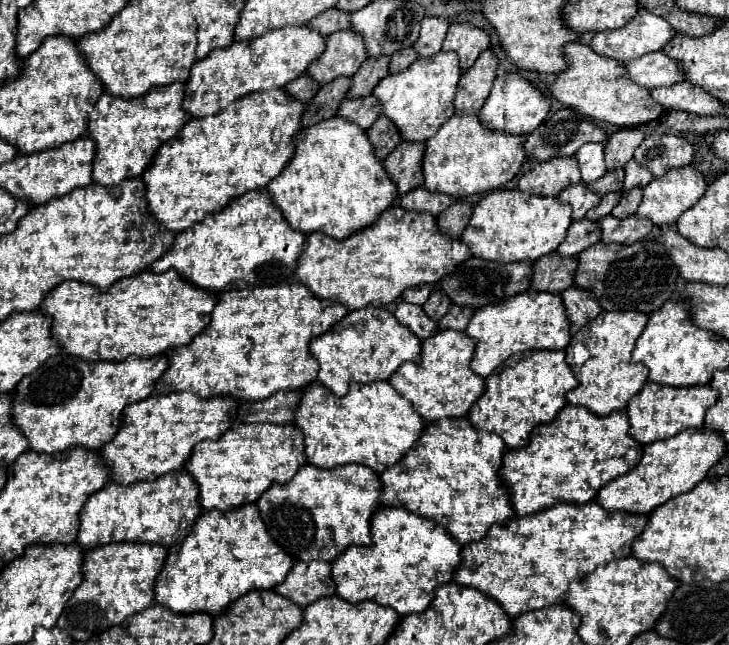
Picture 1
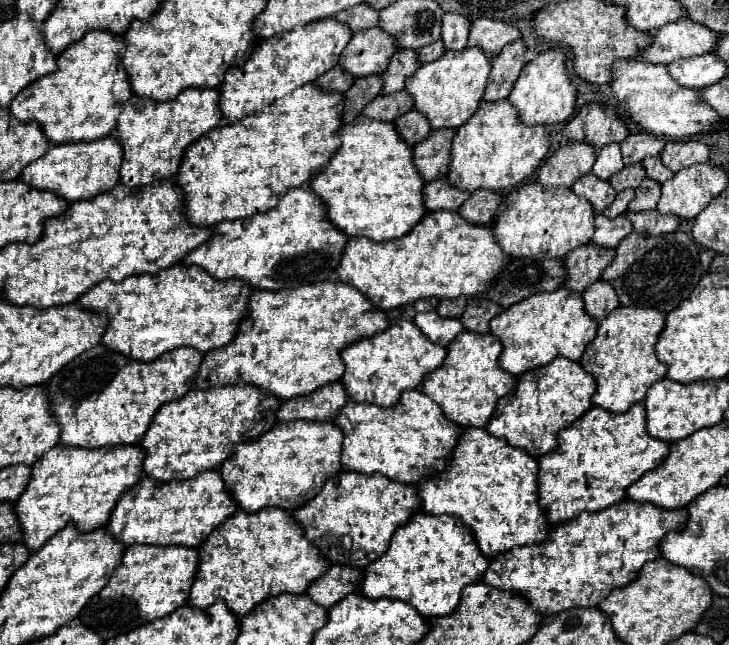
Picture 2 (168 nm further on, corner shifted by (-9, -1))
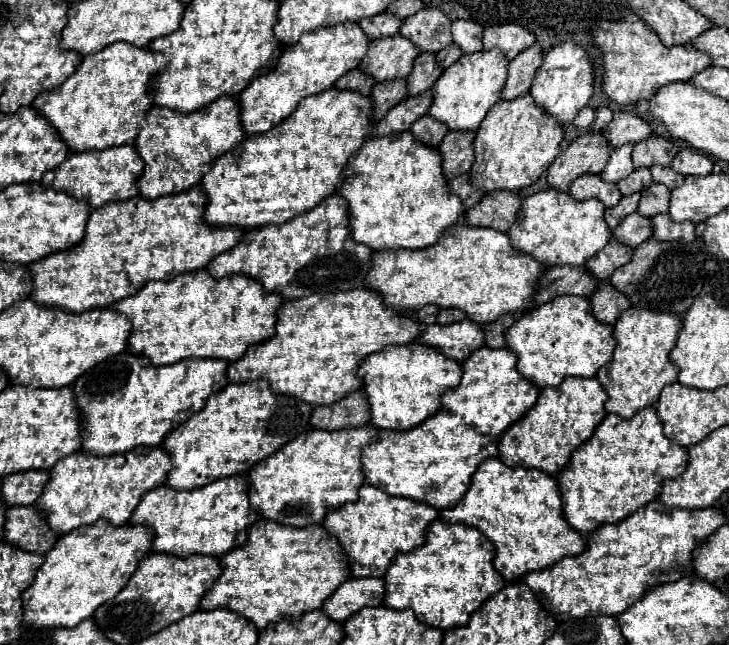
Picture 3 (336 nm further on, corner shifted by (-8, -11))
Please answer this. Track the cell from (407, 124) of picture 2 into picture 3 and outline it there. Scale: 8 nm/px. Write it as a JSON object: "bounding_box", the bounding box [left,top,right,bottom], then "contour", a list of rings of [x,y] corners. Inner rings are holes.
{"bounding_box":[411,116,449,148],"contour":[[[423,116],[423,118],[419,118],[419,120],[411,126],[411,132],[413,132],[413,136],[415,136],[417,140],[421,140],[423,144],[429,144],[429,146],[437,148],[437,146],[443,142],[443,138],[445,138],[445,134],[449,132],[449,128],[447,128],[447,124],[435,120],[433,116]]]}

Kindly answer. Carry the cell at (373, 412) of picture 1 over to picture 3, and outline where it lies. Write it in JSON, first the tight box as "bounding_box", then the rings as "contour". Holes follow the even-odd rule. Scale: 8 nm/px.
{"bounding_box":[363,410,499,510],"contour":[[[441,410],[411,430],[381,430],[379,442],[363,450],[363,474],[371,486],[387,494],[413,498],[435,510],[445,510],[465,496],[479,464],[499,456],[497,444],[499,438],[485,436],[457,414]]]}

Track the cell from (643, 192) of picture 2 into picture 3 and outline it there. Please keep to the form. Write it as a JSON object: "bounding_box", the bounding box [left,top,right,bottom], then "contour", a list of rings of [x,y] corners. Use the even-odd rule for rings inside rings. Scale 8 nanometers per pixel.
{"bounding_box":[637,182,671,216],"contour":[[[653,182],[649,188],[645,188],[641,192],[641,200],[639,200],[639,208],[637,212],[641,216],[655,216],[655,214],[661,214],[661,212],[667,212],[669,210],[669,200],[671,200],[671,190],[663,184],[657,184]]]}

